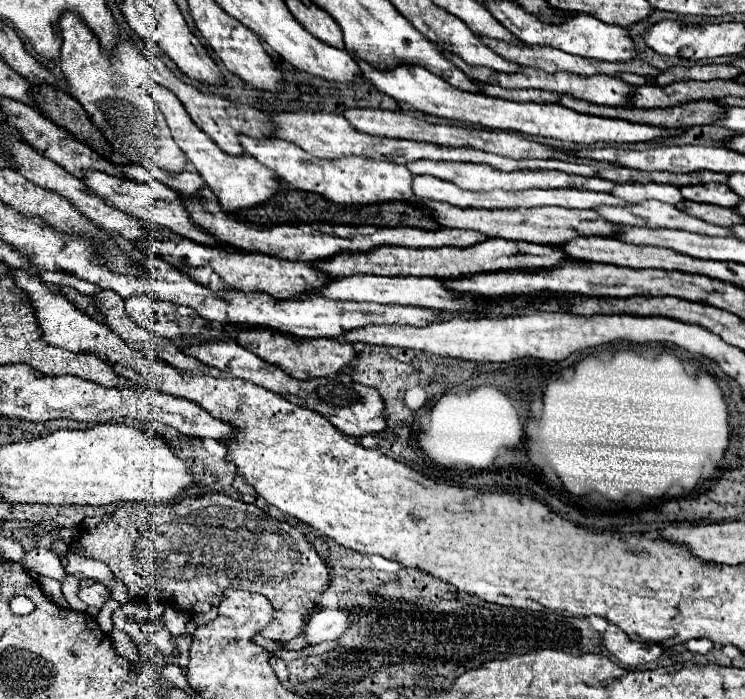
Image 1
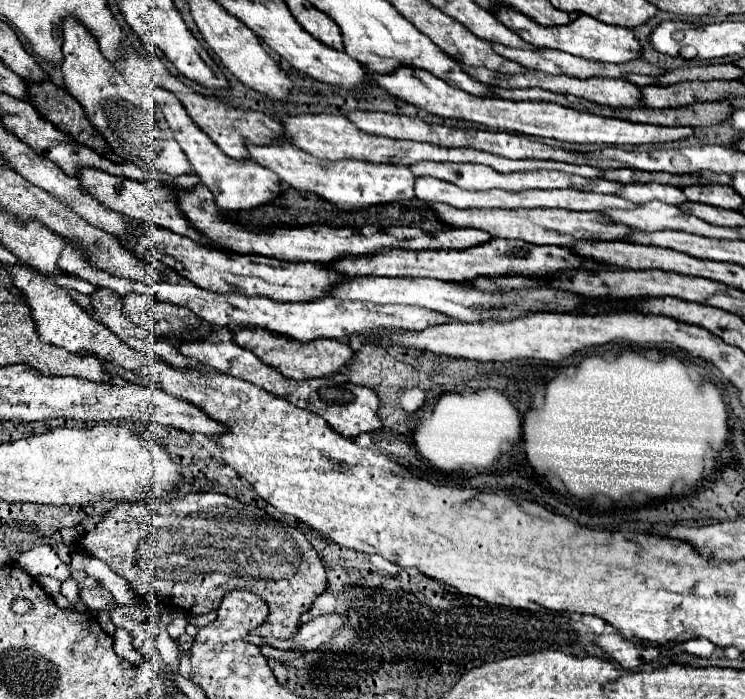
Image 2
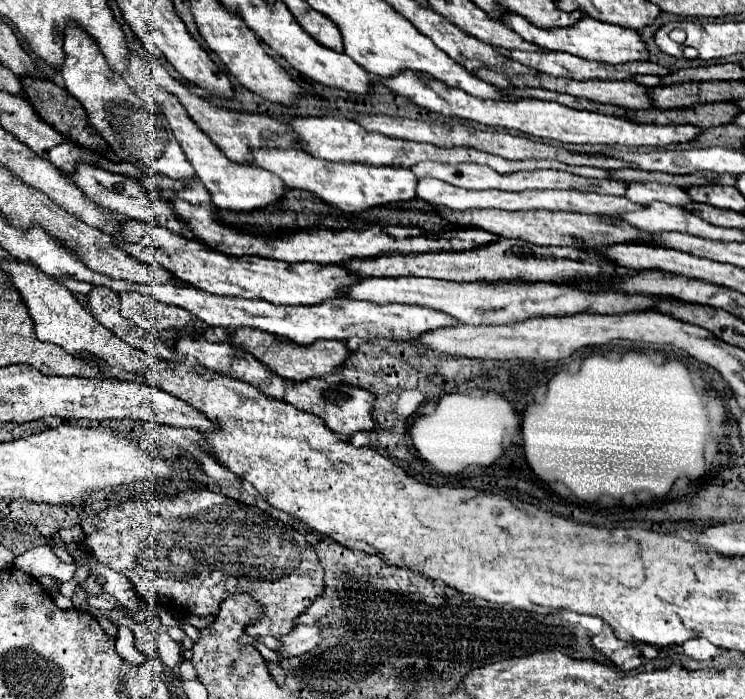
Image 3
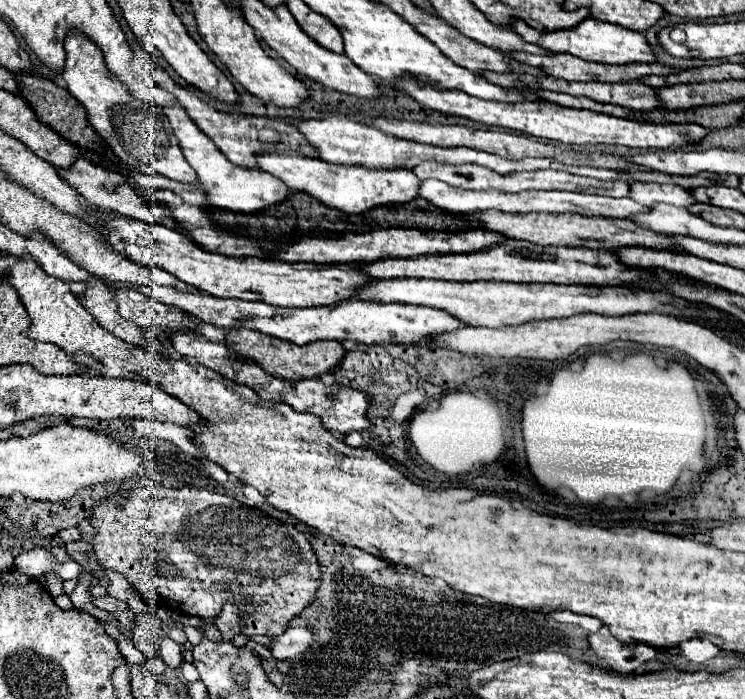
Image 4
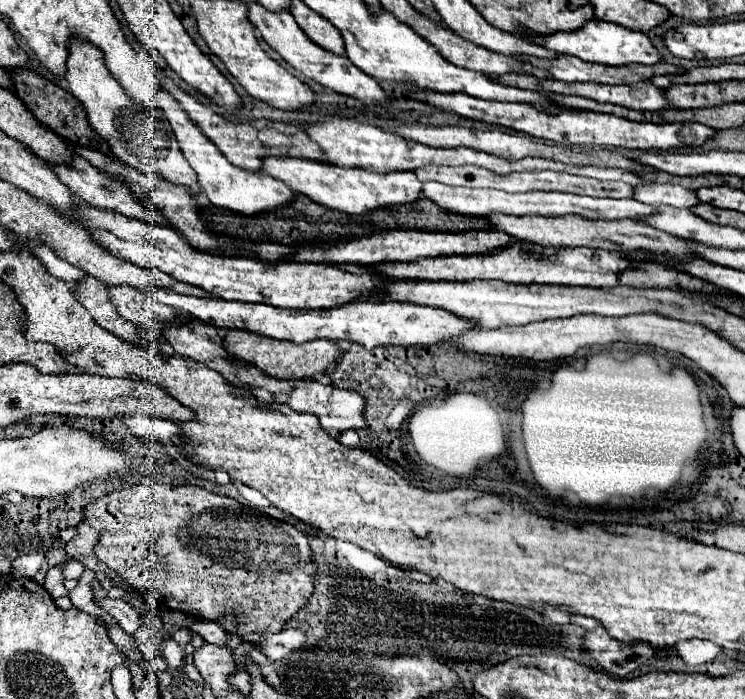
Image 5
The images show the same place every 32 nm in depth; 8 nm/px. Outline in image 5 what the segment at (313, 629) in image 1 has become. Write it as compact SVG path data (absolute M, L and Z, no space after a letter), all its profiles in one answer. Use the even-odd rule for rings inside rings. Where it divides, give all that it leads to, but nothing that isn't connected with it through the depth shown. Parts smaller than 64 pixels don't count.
M284 628L280 630L278 634L260 634L260 640L256 642L262 650L262 654L274 662L274 660L280 660L282 656L290 654L290 652L296 652L304 646L306 642L306 636L296 630L296 628Z

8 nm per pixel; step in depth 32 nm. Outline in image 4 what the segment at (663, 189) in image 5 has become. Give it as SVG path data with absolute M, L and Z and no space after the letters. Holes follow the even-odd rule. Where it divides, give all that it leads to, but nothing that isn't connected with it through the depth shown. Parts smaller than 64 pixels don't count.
M642 182L632 184L630 198L640 204L646 204L646 206L664 202L664 204L686 208L696 202L692 192L688 192L686 188L672 186L672 184L642 184Z

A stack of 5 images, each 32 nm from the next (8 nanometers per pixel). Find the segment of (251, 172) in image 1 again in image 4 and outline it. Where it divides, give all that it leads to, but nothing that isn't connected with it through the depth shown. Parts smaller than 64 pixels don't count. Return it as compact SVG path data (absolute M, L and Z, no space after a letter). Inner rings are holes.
M158 88L156 104L164 110L166 118L170 120L170 126L174 130L174 136L178 138L178 144L180 144L180 148L184 152L184 158L196 170L198 180L200 180L200 184L202 184L202 188L204 188L204 192L206 192L212 206L226 208L226 210L232 210L232 212L252 214L252 212L264 210L264 208L268 208L272 204L280 204L280 202L284 202L288 198L290 190L276 176L268 176L268 172L262 172L258 168L250 170L250 168L234 166L232 162L228 162L226 156L216 148L216 144L188 118L188 114L180 106L180 102L176 98L172 98L170 92Z

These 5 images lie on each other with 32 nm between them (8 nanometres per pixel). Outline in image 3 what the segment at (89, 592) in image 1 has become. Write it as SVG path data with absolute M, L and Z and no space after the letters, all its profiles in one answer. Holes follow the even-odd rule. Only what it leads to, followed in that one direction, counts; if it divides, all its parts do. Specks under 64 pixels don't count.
M88 594L88 604L100 610L124 610L124 606L118 604L118 600L110 594Z

